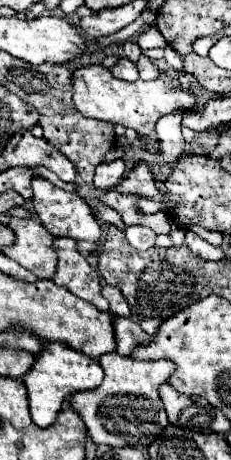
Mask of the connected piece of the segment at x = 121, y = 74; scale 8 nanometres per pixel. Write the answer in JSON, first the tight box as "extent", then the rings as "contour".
{"extent":[112,57,138,81],"contour":[[[126,57],[118,59],[116,65],[112,67],[112,75],[116,79],[124,79],[124,81],[136,81],[138,79],[138,69],[134,63],[130,63]]]}

